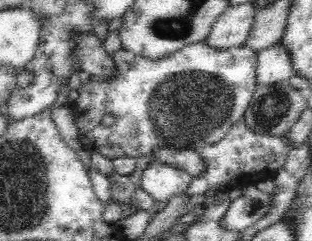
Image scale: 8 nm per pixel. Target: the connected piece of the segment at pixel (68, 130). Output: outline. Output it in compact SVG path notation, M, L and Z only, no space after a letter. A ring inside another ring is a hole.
M57 104L52 110L51 118L55 120L61 138L67 142L70 148L73 148L73 150L77 152L79 159L85 164L85 168L87 168L87 172L89 173L93 165L91 162L91 153L87 153L79 139L79 128L75 124L73 117L74 112L71 106L69 104Z

